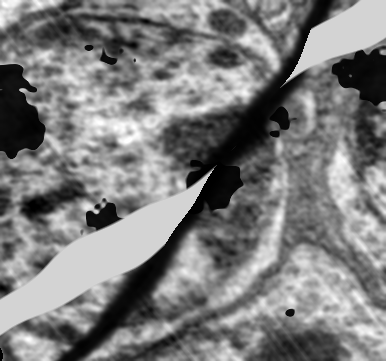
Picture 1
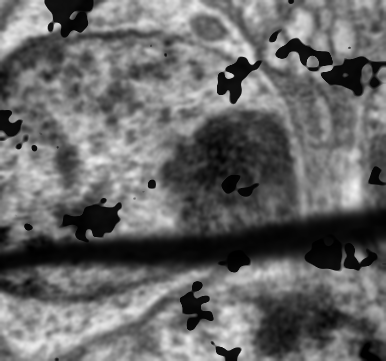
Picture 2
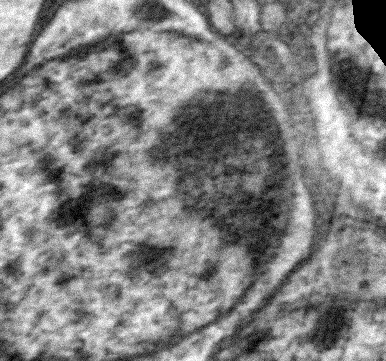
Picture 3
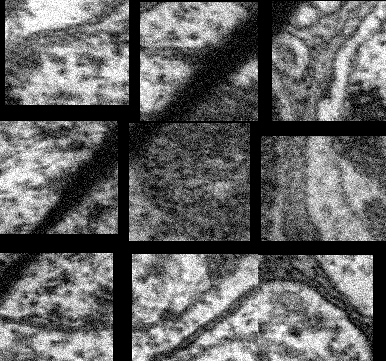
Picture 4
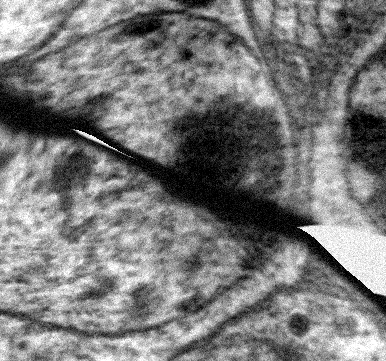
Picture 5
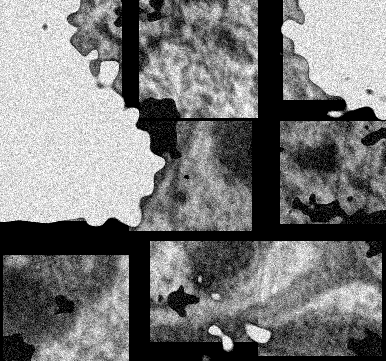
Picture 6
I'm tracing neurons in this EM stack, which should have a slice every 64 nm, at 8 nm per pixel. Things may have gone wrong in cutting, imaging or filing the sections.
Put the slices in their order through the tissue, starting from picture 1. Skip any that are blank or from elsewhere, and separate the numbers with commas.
1, 2, 3, 4, 5, 6

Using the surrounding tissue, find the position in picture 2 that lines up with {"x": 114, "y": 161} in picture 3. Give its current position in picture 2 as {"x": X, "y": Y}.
{"x": 129, "y": 172}

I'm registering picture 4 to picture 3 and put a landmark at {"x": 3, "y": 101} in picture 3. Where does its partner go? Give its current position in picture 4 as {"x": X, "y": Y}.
{"x": 61, "y": 49}

